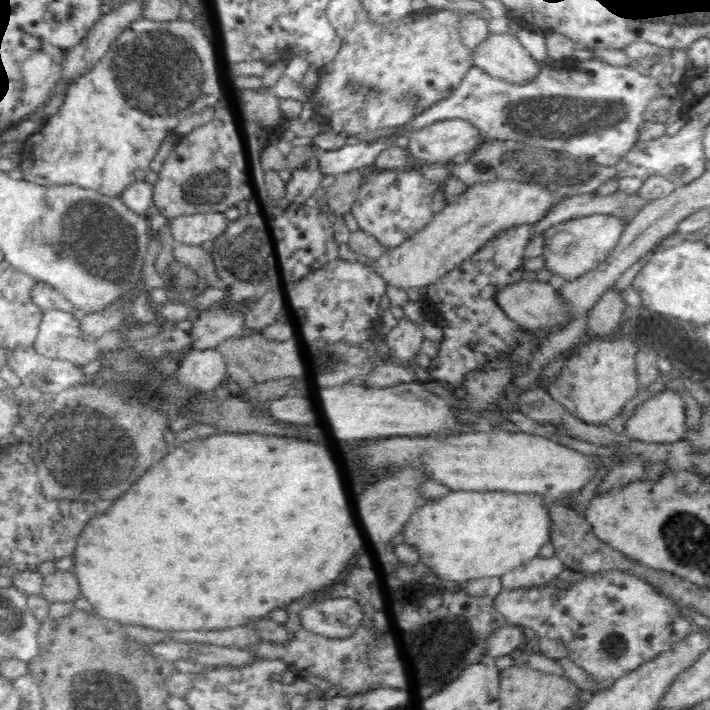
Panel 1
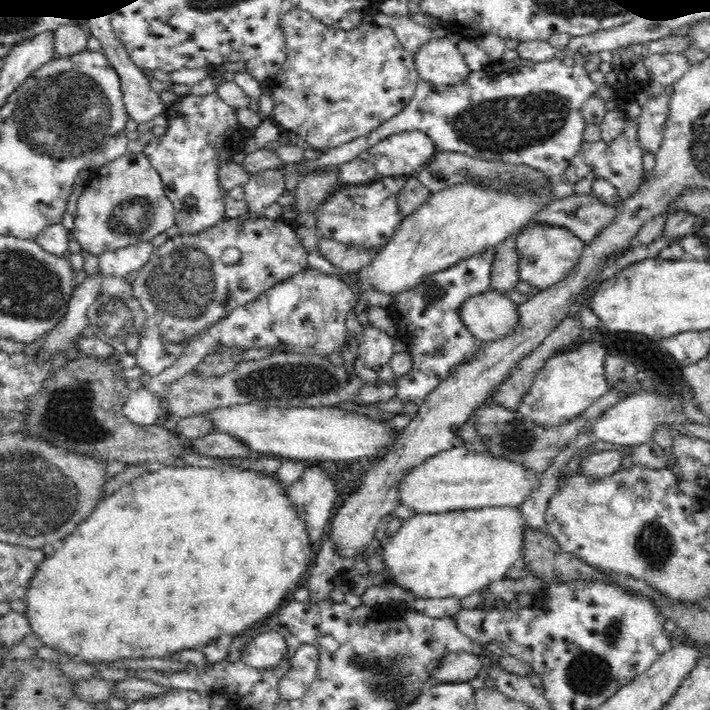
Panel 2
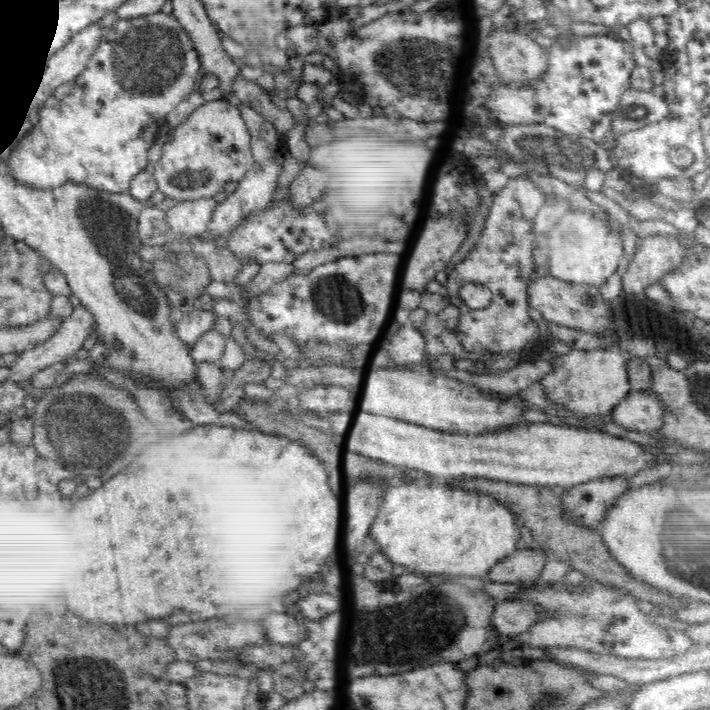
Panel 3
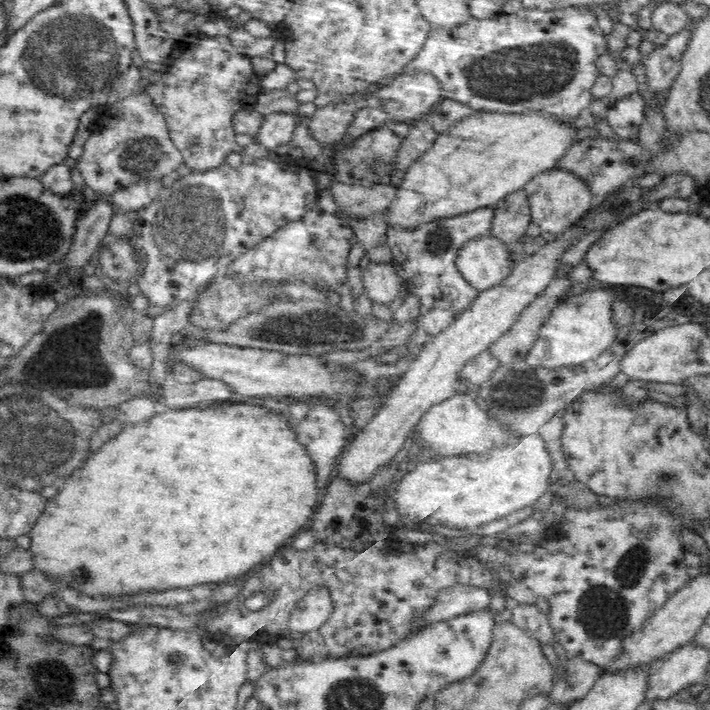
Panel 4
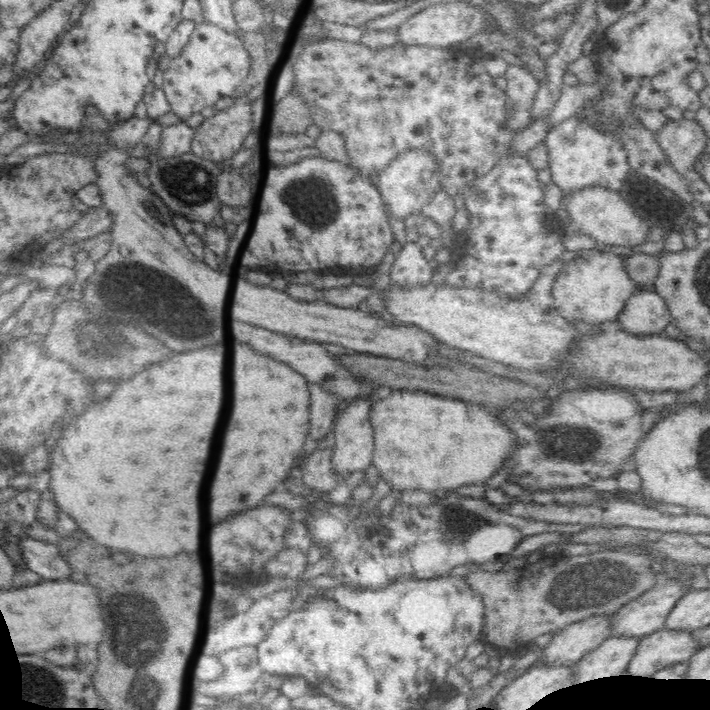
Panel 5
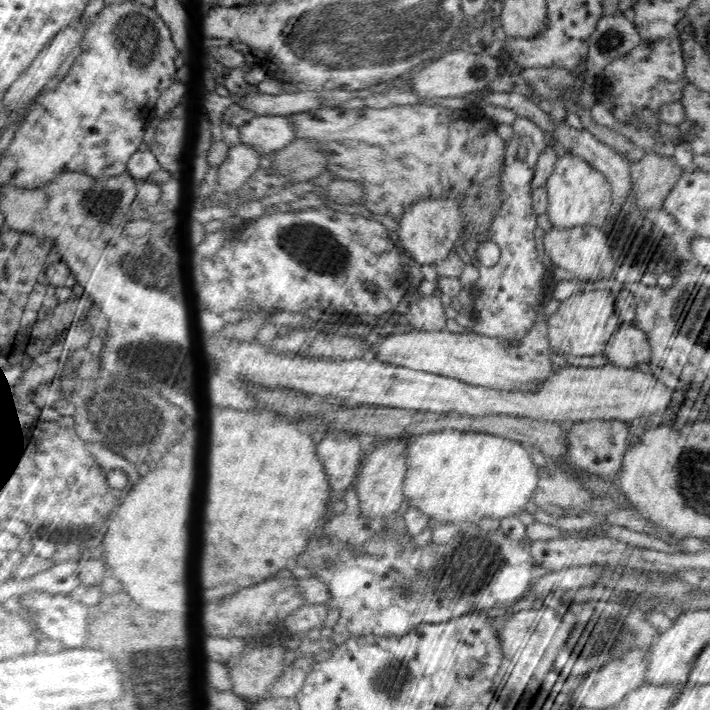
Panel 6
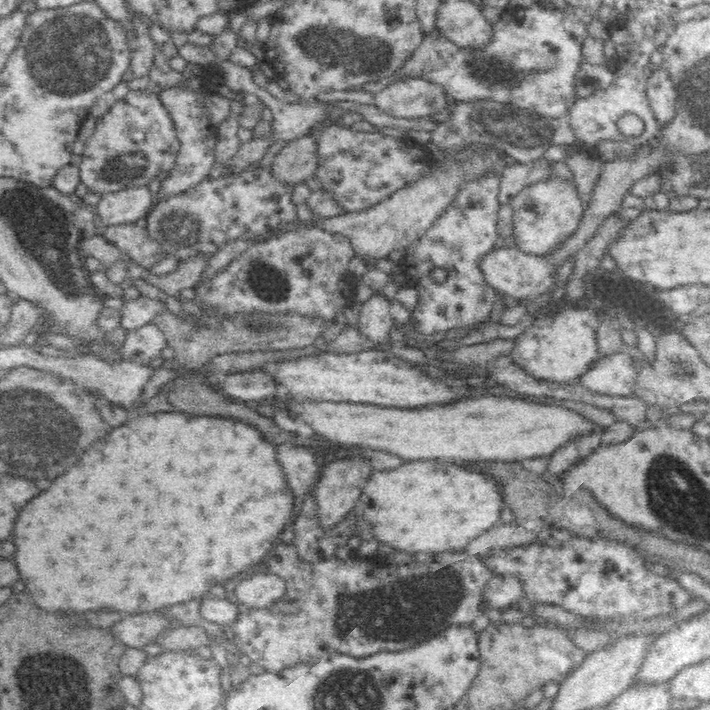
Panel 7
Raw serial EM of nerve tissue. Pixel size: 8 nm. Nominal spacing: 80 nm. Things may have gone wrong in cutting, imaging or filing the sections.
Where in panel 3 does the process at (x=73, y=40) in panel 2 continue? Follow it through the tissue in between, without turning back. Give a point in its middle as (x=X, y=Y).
(x=149, y=2)

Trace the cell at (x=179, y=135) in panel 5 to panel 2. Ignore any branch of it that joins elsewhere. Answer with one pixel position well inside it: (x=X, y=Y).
(x=120, y=263)

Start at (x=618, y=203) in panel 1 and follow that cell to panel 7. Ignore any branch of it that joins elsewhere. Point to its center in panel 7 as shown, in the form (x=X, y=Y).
(x=515, y=178)

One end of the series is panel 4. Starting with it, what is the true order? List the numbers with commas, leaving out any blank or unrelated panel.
4, 2, 1, 7, 3, 6, 5

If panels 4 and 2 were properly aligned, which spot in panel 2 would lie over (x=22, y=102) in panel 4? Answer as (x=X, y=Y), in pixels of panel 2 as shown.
(x=15, y=162)

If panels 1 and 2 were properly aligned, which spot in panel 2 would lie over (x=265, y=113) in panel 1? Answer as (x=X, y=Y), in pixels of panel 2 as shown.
(x=215, y=122)

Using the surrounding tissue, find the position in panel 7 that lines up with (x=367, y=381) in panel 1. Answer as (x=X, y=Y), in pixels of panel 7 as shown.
(x=341, y=346)

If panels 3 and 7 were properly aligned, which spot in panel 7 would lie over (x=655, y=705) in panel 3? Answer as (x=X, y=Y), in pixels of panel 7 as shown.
(x=653, y=661)

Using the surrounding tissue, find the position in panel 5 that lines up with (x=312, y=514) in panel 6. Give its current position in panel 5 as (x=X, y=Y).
(x=298, y=448)

